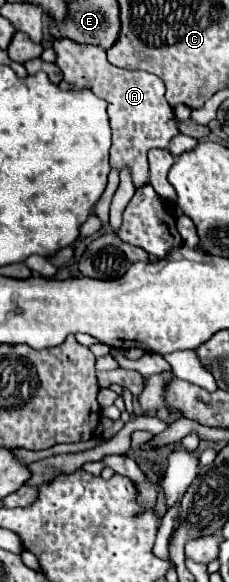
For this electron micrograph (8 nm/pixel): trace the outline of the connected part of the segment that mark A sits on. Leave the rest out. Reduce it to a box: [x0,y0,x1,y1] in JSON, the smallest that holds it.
[53,40,179,188]

